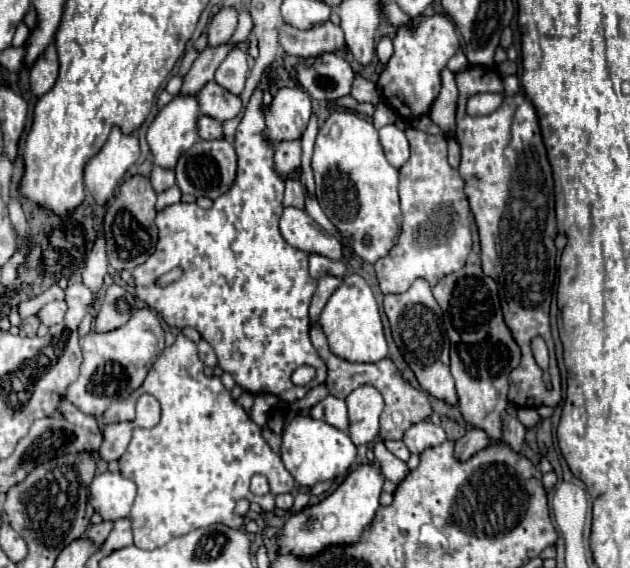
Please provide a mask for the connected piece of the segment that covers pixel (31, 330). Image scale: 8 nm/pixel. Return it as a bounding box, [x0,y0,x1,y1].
[19,315,39,337]

